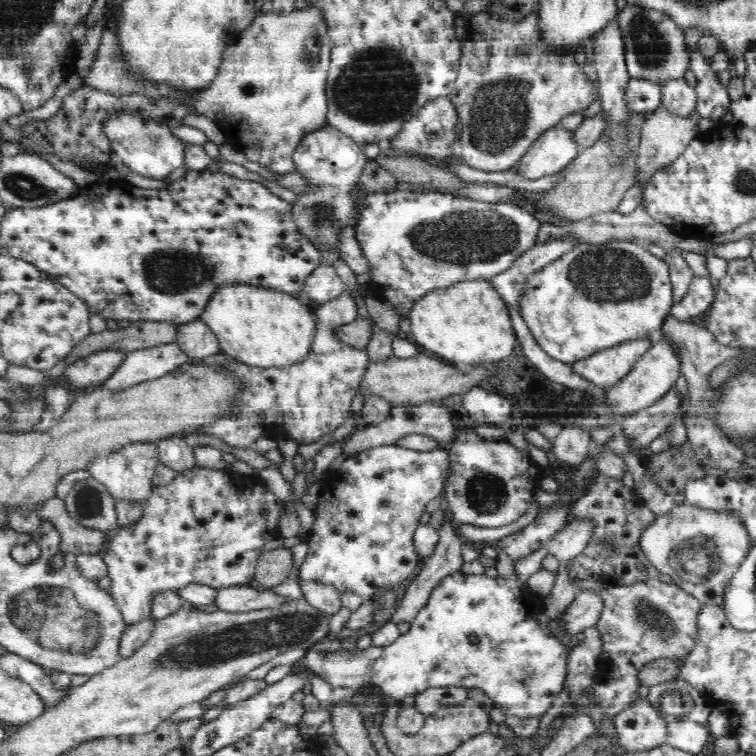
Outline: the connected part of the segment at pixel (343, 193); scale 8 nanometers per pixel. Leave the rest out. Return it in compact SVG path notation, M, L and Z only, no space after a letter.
M329 124L307 133L296 147L293 160L297 171L309 180L313 189L298 194L297 200L293 202L292 216L298 224L298 231L322 248L320 253L323 263L334 265L336 260L340 260L338 236L342 228L353 224L358 198L356 188L370 160L364 155L362 146Z

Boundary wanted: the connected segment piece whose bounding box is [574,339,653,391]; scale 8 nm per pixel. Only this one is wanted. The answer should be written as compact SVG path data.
M653 339L636 340L620 344L610 350L590 355L589 359L574 363L576 375L580 375L588 383L596 384L604 391L621 383L637 366L638 360L646 354Z

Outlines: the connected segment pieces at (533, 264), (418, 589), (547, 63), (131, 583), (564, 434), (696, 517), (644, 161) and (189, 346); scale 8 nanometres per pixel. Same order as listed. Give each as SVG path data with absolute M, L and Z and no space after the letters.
M558 238L546 244L534 244L533 248L524 252L514 260L508 271L501 272L489 278L497 291L501 293L504 301L512 307L516 307L519 313L519 304L525 284L528 278L535 274L537 270L542 270L548 266L549 262L555 261L560 256L565 255L572 248L580 243L575 238Z
M444 504L444 524L439 528L439 543L437 549L422 562L420 570L418 570L416 576L410 579L408 588L404 590L404 596L400 602L400 606L397 606L395 613L393 614L391 621L398 624L398 622L411 623L416 615L428 602L430 593L434 590L434 587L444 578L447 574L452 574L454 571L460 570L465 560L462 558L461 549L464 544L462 535L457 531L457 526L452 523L454 519L452 512L448 510L447 504Z
M536 5L526 18L522 18L522 20L518 20L518 22L503 20L503 18L497 18L496 16L489 16L485 11L482 11L472 17L466 26L467 35L461 46L462 56L459 60L459 71L457 72L457 79L455 80L457 91L454 93L454 96L449 96L449 99L456 105L457 115L462 123L461 137L457 143L457 154L464 159L464 164L474 169L486 172L498 172L514 168L515 165L528 154L529 148L533 146L534 142L540 138L543 132L560 125L560 119L564 118L564 116L582 112L584 109L588 108L588 105L592 104L594 98L596 98L596 86L594 86L592 80L588 79L588 76L584 73L582 66L578 64L576 59L551 58L551 56L545 52L541 38L539 38L538 10L539 5Z
M194 465L191 469L185 470L183 473L178 473L170 484L166 486L155 486L149 500L144 503L142 518L135 521L132 525L120 525L115 529L106 531L105 543L101 549L101 553L100 551L98 552L107 565L107 576L111 580L111 590L109 592L114 597L115 603L118 605L127 626L132 626L132 624L142 622L142 620L148 620L151 616L154 598L160 594L164 594L164 592L178 592L182 588L193 584L203 584L215 589L248 584L253 579L253 574L261 557L262 551L260 550L264 548L264 544L270 539L269 535L274 530L278 531L278 525L284 510L285 505L274 496L274 493L270 492L268 485L264 485L262 477L258 474L249 476L238 475L234 474L232 470L227 472L222 471L222 469Z
M564 423L562 431L553 441L552 458L561 460L567 465L579 465L591 452L593 444L591 434L576 426Z
M685 500L644 528L639 546L652 567L670 576L703 605L722 605L731 577L738 572L739 564L752 546L742 519L732 511L705 512Z
M662 106L648 113L650 113L650 116L648 116L648 120L642 126L640 148L638 148L636 156L639 162L639 170L641 170L636 183L641 184L643 191L655 172L676 160L678 155L685 149L685 146L694 137L702 136L702 133L698 131L696 126L700 118L698 114L681 117L670 113L670 111Z
M200 318L178 326L176 343L193 362L222 351L214 331Z

